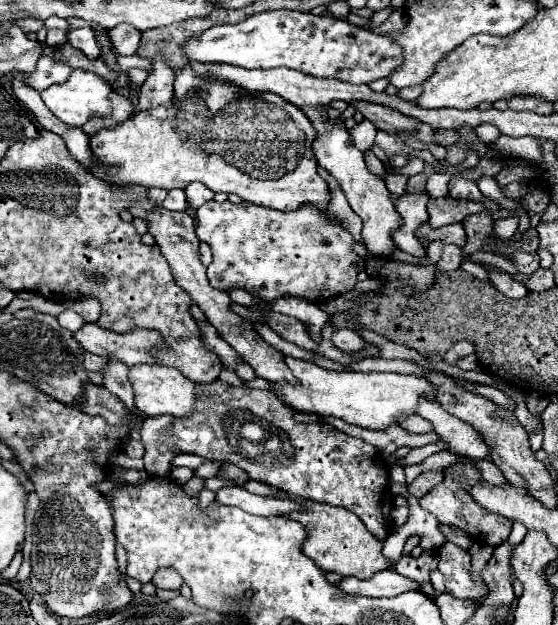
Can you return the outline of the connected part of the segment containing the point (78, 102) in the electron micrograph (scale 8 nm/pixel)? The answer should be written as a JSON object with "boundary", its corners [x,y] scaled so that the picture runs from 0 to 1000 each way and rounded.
{"boundary":[[[134,112],[131,122],[116,134],[88,138],[73,157],[84,166],[84,173],[116,198],[124,202],[149,202],[163,186],[195,186],[199,182],[199,138],[181,122],[170,122],[156,112]]]}

